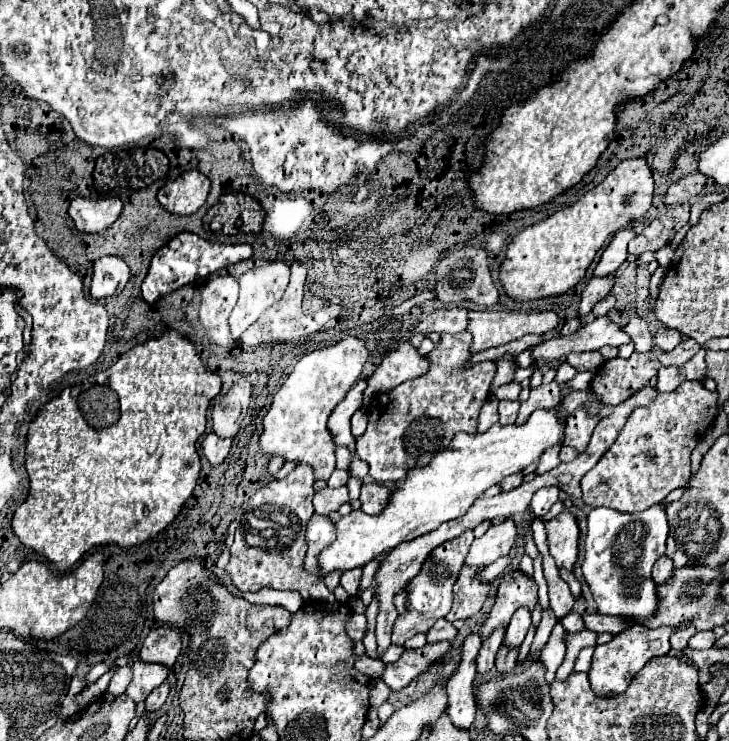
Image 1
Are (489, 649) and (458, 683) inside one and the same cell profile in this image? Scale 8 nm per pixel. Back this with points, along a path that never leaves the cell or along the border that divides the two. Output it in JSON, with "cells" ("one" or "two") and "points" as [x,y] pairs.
{"cells":"two","points":[[477,682],[476,659],[479,655],[479,650],[482,646],[482,641]]}

